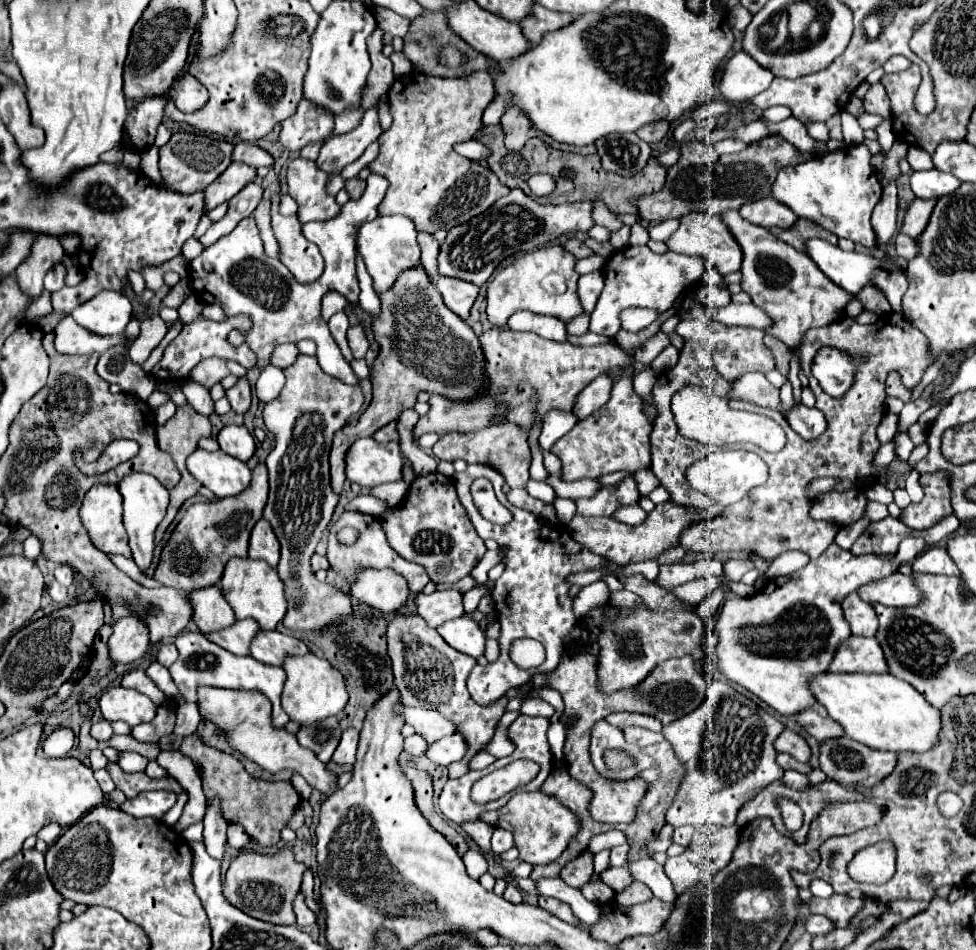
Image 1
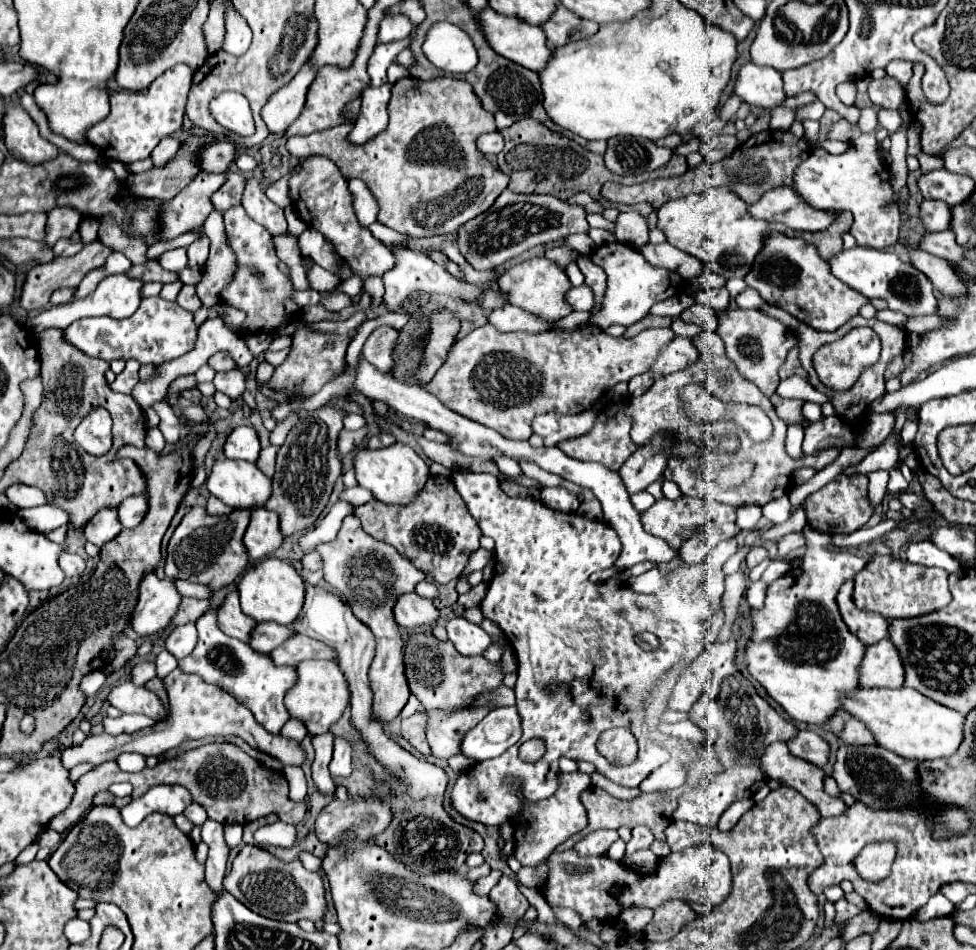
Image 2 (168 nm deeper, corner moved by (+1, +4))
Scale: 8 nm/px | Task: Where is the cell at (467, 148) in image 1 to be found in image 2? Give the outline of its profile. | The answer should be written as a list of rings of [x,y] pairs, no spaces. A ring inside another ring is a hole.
[[[491,132],[491,134],[481,134],[477,138],[477,148],[483,154],[497,154],[503,148],[503,136],[499,132]]]

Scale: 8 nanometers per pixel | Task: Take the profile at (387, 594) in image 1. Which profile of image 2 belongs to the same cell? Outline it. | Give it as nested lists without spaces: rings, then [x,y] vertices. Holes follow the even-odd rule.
[[[409,592],[409,594],[399,596],[399,600],[395,602],[393,616],[397,624],[409,630],[417,630],[421,626],[433,626],[439,618],[439,610],[433,606],[431,600],[415,592]]]

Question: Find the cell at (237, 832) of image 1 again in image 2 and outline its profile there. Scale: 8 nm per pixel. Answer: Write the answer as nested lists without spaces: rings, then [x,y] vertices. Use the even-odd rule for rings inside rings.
[[[227,824],[225,826],[225,842],[229,844],[229,848],[239,846],[241,836],[243,836],[243,826],[239,826],[239,824]]]

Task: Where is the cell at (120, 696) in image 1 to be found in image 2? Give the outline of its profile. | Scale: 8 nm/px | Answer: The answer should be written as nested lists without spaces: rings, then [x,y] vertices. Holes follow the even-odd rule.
[[[123,682],[123,684],[115,686],[107,694],[107,702],[111,706],[119,708],[123,714],[145,714],[155,720],[165,718],[165,708],[163,708],[161,700],[147,688],[139,688],[131,682]]]

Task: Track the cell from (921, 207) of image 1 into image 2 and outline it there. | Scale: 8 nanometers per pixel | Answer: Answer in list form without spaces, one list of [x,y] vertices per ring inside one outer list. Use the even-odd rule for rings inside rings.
[[[923,200],[919,206],[919,216],[927,232],[941,232],[949,228],[951,212],[941,200]]]

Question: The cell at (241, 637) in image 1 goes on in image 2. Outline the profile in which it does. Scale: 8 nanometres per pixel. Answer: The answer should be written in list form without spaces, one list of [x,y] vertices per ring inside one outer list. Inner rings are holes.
[[[259,622],[255,626],[255,632],[251,632],[251,648],[263,654],[269,654],[273,648],[277,648],[283,640],[287,640],[293,634],[291,628],[281,626],[277,622]]]

